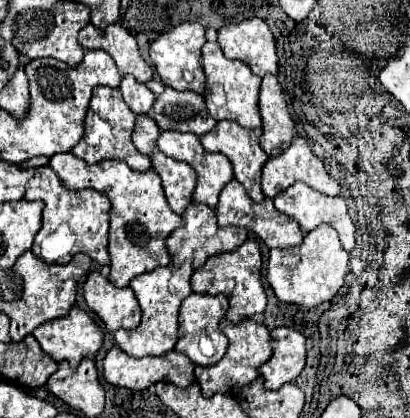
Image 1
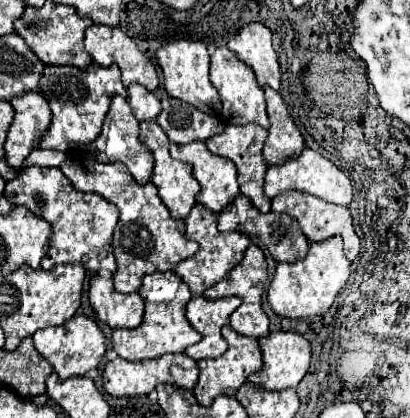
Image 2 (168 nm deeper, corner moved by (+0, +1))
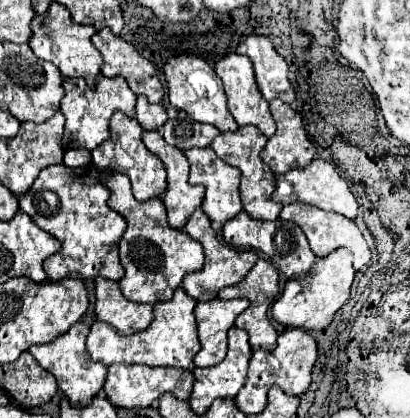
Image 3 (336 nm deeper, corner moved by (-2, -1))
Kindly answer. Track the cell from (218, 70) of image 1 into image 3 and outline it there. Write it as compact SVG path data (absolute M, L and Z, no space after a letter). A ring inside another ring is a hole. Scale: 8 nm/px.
M230 53L226 57L222 57L218 63L216 63L216 75L222 79L224 83L224 91L226 91L226 97L228 97L228 111L232 113L232 117L236 119L236 123L242 127L242 125L254 125L258 127L266 137L272 137L274 131L276 131L276 123L270 115L270 109L268 109L268 101L260 95L258 87L256 87L256 81L254 81L254 69L252 69L252 63L250 59L246 59L246 55L238 55L238 53Z

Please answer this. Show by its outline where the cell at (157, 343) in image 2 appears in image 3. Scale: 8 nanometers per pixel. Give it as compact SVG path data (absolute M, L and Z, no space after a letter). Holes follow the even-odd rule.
M182 287L174 291L170 301L154 303L154 321L148 329L134 333L130 337L122 335L118 329L108 327L104 321L94 321L90 327L90 335L86 339L86 349L94 361L104 365L112 363L142 363L150 367L184 367L194 369L194 355L200 351L200 339L196 335L196 319L194 319L194 305L196 301L186 295Z

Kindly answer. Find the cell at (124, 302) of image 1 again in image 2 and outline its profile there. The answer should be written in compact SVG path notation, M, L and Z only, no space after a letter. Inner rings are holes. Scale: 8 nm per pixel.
M94 275L88 289L90 305L96 313L96 319L118 329L136 329L144 317L144 301L138 293L118 293L112 285L112 279Z

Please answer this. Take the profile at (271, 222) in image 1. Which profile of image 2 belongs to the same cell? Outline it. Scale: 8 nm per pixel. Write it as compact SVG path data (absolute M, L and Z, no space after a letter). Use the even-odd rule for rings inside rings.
M238 195L232 201L232 205L228 205L218 215L218 229L220 231L238 231L238 233L244 233L248 237L256 237L262 245L266 245L266 249L270 251L270 255L278 263L294 263L298 259L304 259L308 253L308 247L310 247L310 243L304 237L296 219L292 219L284 213L272 213L272 211L266 215L260 215L260 213L256 213L254 205L250 205L248 197L244 197L244 195Z

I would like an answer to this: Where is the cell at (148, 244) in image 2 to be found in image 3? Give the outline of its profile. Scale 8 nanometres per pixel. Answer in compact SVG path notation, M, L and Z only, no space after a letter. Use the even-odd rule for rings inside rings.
M122 173L100 175L100 183L110 191L108 205L118 211L128 227L120 239L120 263L124 267L124 277L118 281L126 299L136 303L156 303L168 301L174 289L182 283L182 277L190 271L198 271L204 265L202 245L190 239L184 231L172 229L166 221L166 209L162 199L136 201L132 195L130 179Z

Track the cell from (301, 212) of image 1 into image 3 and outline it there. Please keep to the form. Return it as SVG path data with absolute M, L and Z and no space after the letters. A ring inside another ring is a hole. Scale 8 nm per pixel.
M290 203L290 205L284 205L282 207L282 213L280 217L284 221L294 221L302 227L312 251L316 253L316 257L324 257L328 253L332 253L334 249L338 247L346 247L352 255L354 255L354 267L360 269L362 265L368 263L370 259L370 249L360 233L360 229L356 227L356 223L352 219L346 219L344 215L338 215L338 213L326 213L318 207L312 207L312 205L304 205L304 203Z

